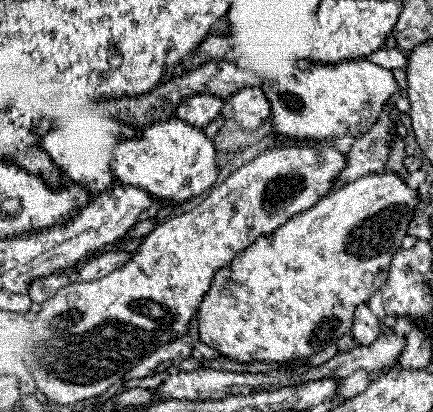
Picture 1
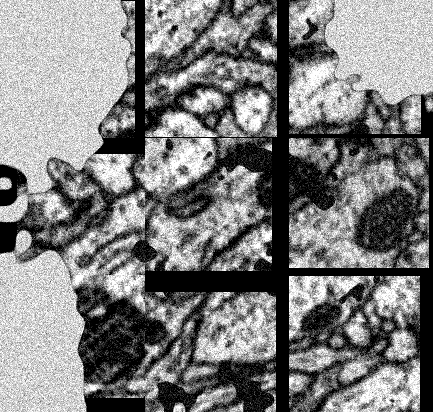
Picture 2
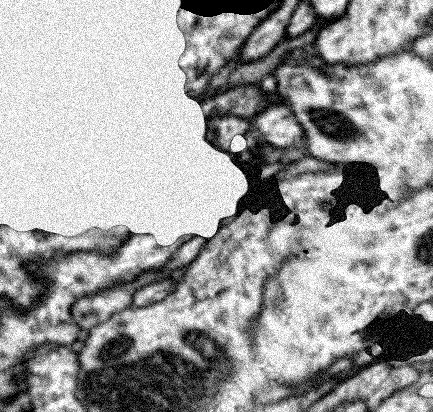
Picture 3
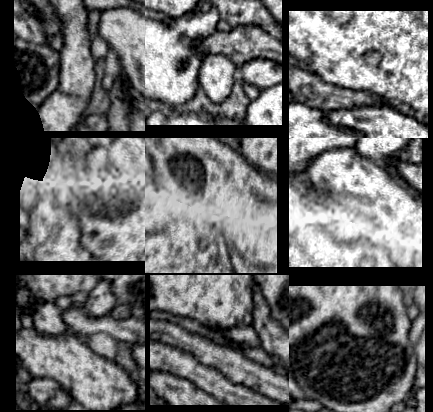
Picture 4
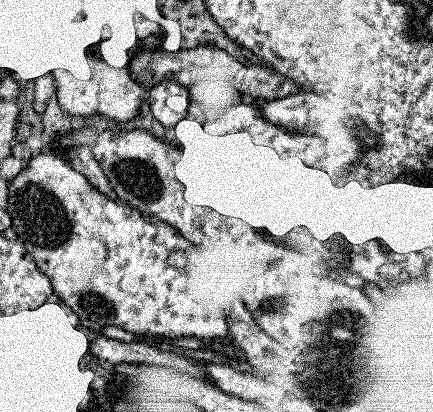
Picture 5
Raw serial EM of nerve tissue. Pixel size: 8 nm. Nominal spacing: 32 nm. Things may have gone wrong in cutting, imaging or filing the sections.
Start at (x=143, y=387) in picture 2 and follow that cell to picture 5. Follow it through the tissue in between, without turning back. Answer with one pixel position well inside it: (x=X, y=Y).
(x=297, y=409)

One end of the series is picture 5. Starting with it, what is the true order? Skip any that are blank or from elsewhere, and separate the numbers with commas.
5, 2, 4, 1, 3

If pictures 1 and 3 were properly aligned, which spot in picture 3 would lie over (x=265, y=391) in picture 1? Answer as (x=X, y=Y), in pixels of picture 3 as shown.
(x=321, y=398)

